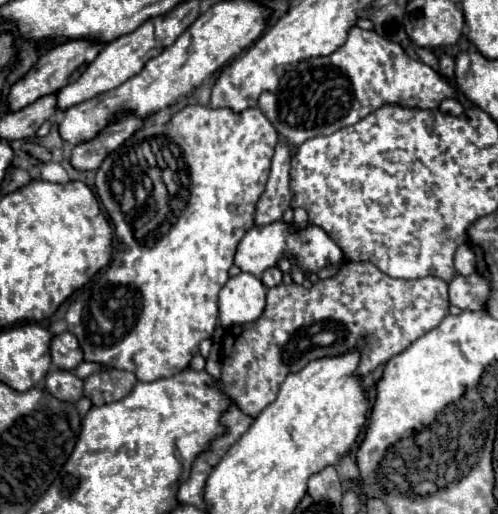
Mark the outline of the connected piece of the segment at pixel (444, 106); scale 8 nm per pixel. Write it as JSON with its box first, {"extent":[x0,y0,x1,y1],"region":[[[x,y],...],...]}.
{"extent":[439,98,463,116],"region":[[[447,98],[447,100],[443,100],[441,102],[441,106],[439,106],[439,110],[443,112],[443,114],[451,114],[451,116],[459,116],[461,112],[463,112],[463,106],[455,100],[455,98]]]}

